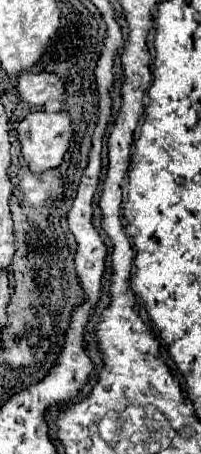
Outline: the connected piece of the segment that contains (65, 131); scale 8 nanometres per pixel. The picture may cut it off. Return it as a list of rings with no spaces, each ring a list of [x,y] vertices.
[[[34,111],[34,113],[26,115],[18,125],[18,139],[22,145],[22,155],[34,173],[42,173],[52,167],[58,167],[68,151],[72,135],[74,135],[72,117],[64,111],[56,111],[56,113]]]

